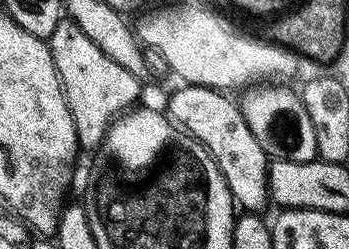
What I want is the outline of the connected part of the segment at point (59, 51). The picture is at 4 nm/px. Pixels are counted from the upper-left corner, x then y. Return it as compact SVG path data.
M62 19L47 38L47 44L65 91L67 107L75 119L78 146L82 150L92 145L93 148L100 146L110 125L138 104L142 82L131 75L127 67L119 67L119 63L107 59L107 55L103 55L103 51L99 51L99 47L95 47L95 43L91 43L91 39L87 39L87 35L83 35L83 31L71 20Z

